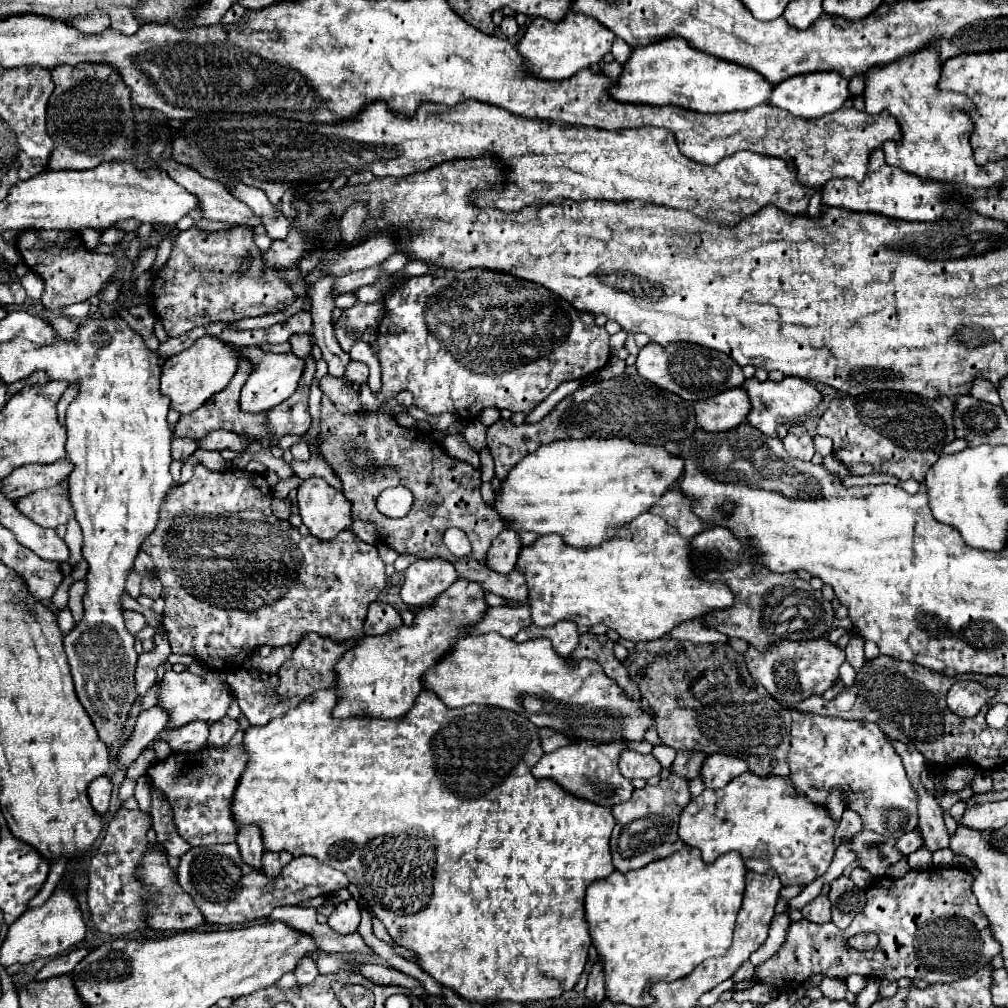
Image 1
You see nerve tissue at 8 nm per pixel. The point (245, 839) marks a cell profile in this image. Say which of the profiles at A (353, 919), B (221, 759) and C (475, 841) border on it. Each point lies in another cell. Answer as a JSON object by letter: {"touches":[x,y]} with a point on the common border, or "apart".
{"A":"apart","B":{"touches":[237,833]},"C":{"touches":[258,829]}}

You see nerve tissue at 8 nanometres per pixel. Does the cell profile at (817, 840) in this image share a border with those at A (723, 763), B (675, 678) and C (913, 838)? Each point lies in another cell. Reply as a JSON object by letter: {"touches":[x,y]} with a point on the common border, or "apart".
{"A":{"touches":[727,783]},"B":{"touches":[768,774]},"C":"apart"}

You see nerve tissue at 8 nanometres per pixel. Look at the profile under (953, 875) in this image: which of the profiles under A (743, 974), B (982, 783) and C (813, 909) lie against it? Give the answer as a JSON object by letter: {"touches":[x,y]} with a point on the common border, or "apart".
{"A":{"touches":[748,980]},"B":"apart","C":{"touches":[815,922]}}

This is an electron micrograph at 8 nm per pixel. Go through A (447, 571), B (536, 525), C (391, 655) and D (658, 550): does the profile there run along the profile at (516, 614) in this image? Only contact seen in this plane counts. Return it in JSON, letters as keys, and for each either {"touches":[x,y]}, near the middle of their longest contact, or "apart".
{"A":"apart","B":"apart","C":{"touches":[481,621]},"D":{"touches":[530,612]}}

